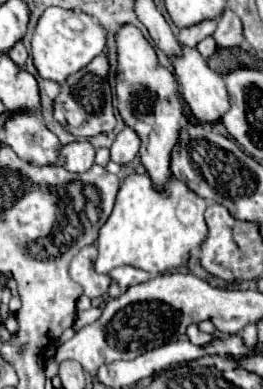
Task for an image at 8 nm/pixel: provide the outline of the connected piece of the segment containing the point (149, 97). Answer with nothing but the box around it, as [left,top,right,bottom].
[116,24,182,186]

